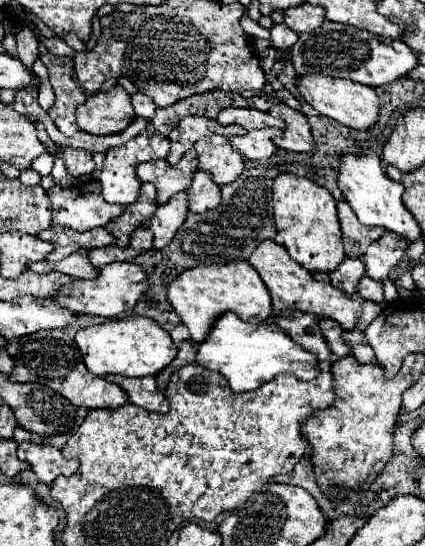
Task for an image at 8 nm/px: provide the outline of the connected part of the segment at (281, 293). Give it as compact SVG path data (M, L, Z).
M266 239L252 251L248 261L260 273L264 285L268 287L274 311L298 309L304 313L314 313L318 317L330 317L330 319L338 321L342 325L342 329L354 329L354 325L358 323L358 319L362 315L360 301L344 295L342 291L338 291L336 287L332 287L328 283L316 281L304 267L300 267L296 261L290 259L284 245L272 241L272 239Z

